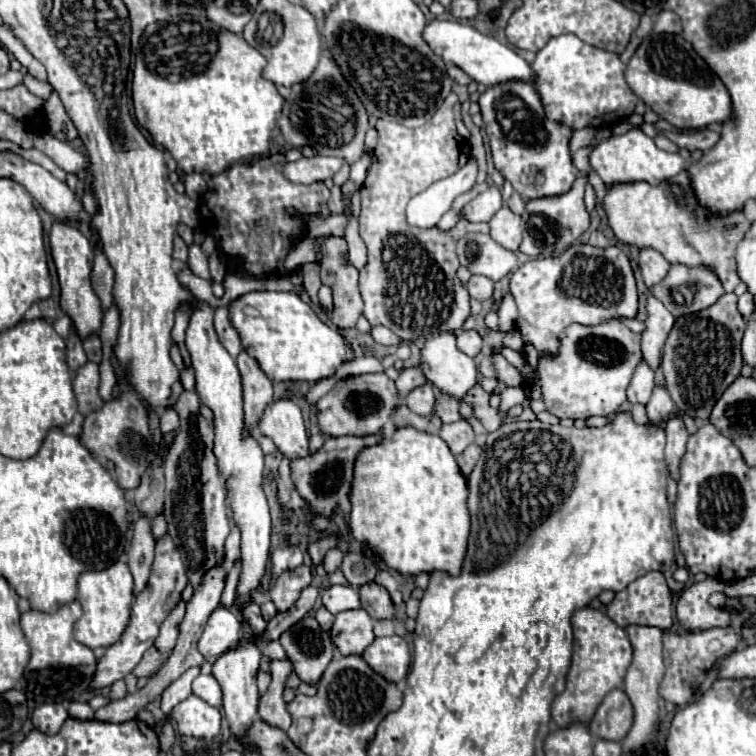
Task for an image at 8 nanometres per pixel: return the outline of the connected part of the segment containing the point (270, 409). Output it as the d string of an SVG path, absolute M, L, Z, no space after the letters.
M281 398L271 402L263 410L257 428L263 436L269 436L281 454L289 460L309 454L309 436L305 422L299 406L293 400Z

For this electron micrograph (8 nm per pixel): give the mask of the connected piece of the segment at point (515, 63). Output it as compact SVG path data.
M433 20L427 24L423 32L427 44L433 48L435 54L439 54L447 64L459 66L469 78L473 78L479 84L497 86L501 82L521 80L521 82L535 82L535 72L529 62L525 62L513 48L497 42L493 36L485 36L471 28L469 24L461 24L457 20Z

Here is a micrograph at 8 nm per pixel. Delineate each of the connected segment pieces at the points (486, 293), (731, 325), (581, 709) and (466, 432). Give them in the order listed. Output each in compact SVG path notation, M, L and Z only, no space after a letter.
M471 276L471 280L465 284L467 292L471 298L483 302L483 300L489 300L493 296L493 288L495 288L495 282L485 278L485 276Z
M735 292L723 294L713 306L697 312L697 314L687 314L675 320L675 326L671 328L667 342L663 346L663 360L661 360L661 368L665 374L665 382L667 382L667 390L675 402L675 406L697 420L707 422L709 414L717 402L717 398L721 398L721 394L725 392L725 388L741 374L741 338L745 332L745 318L739 314L737 310L737 296Z
M579 608L573 618L573 664L567 676L567 688L563 694L559 694L551 704L551 716L557 722L557 726L567 726L575 720L589 722L595 714L601 700L615 688L623 686L625 672L633 658L633 648L627 638L627 632L617 626L609 616L605 616L601 610L595 608Z
M457 420L451 424L443 424L439 430L439 436L447 442L447 446L451 448L451 452L457 456L461 454L469 444L475 442L475 432L469 426L467 420Z

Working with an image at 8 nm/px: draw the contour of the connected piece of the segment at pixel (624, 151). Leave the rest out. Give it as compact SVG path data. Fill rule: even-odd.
M637 126L627 130L625 134L615 134L615 136L609 136L605 140L597 142L593 146L591 154L589 154L589 162L607 186L609 184L619 184L619 182L639 182L639 180L645 180L645 182L655 186L655 184L659 184L667 178L677 176L681 170L687 168L687 162L679 154L659 150L655 146L653 138L649 138Z

